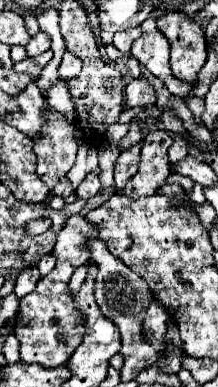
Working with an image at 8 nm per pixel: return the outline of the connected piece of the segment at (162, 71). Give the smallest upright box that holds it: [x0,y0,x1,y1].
[131,19,193,97]

